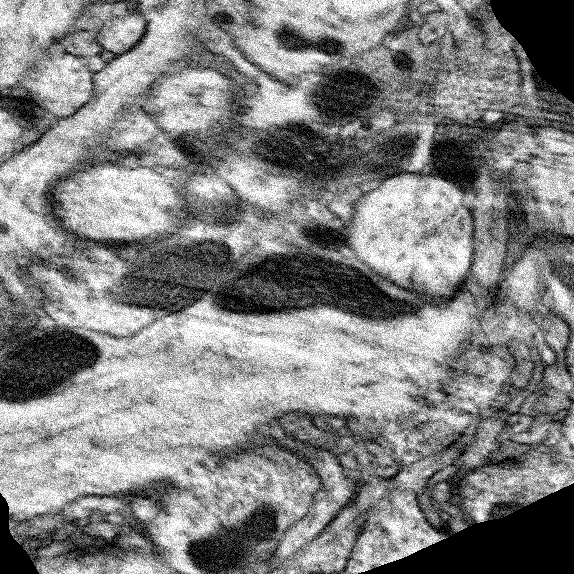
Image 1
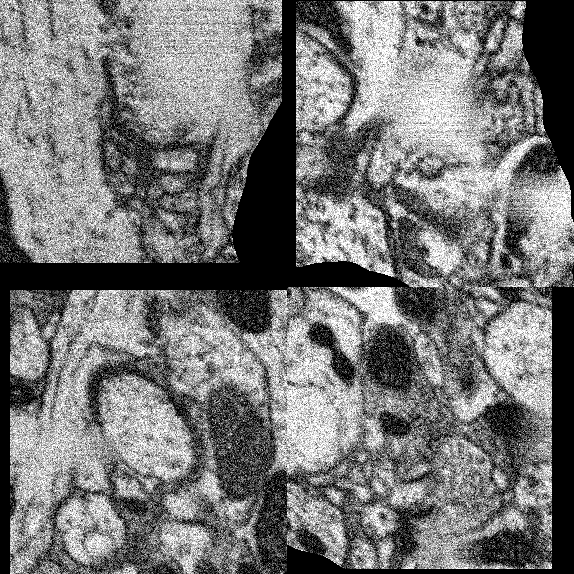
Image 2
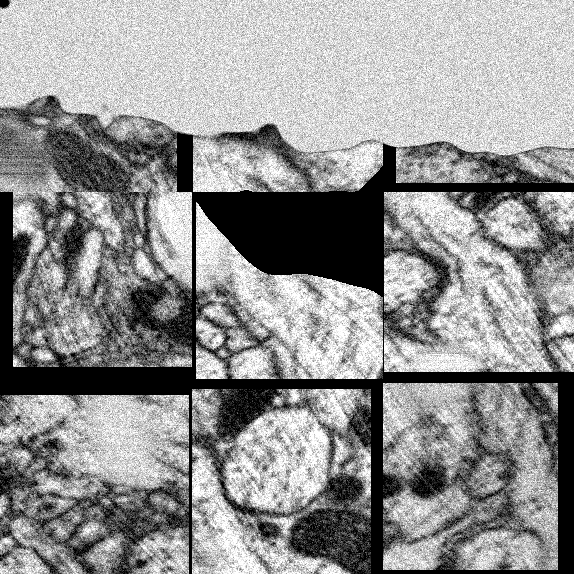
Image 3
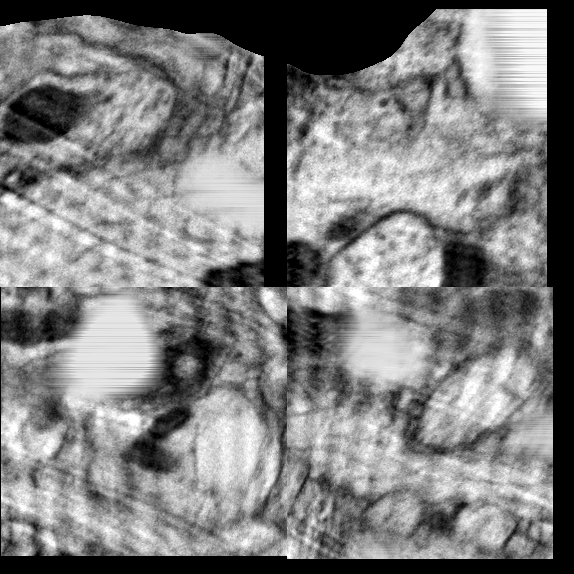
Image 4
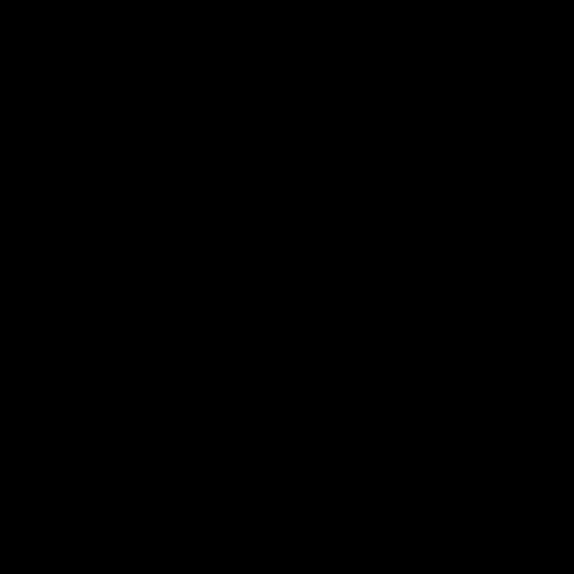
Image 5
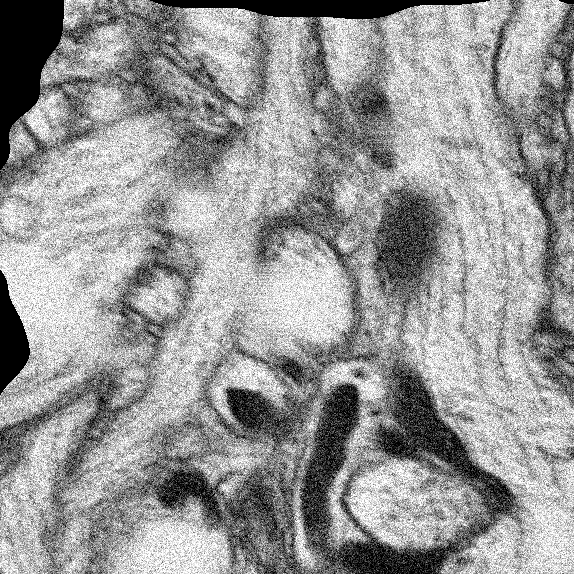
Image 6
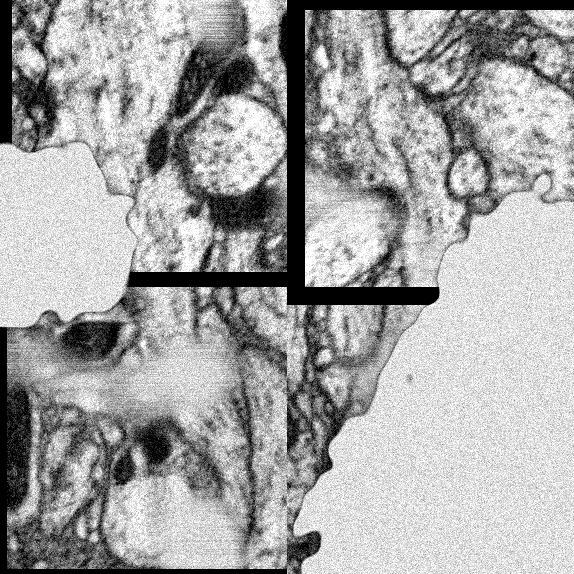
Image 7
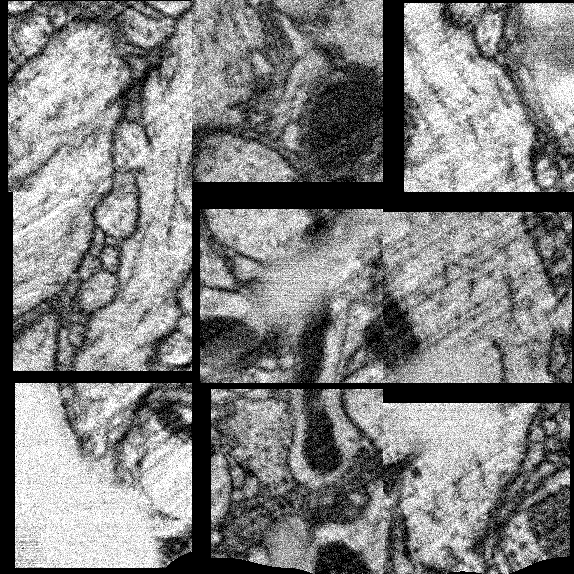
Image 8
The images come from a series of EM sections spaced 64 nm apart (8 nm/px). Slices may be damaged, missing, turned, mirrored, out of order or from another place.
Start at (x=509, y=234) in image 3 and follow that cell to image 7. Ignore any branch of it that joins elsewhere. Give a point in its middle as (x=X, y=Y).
(x=465, y=177)

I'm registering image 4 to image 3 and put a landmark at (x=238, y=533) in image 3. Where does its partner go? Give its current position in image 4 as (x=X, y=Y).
(x=356, y=202)

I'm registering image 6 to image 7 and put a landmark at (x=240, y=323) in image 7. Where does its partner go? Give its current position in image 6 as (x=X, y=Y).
(x=106, y=380)

